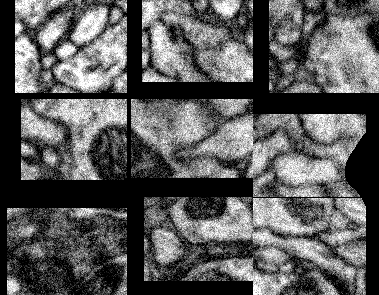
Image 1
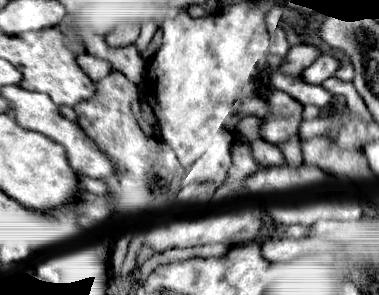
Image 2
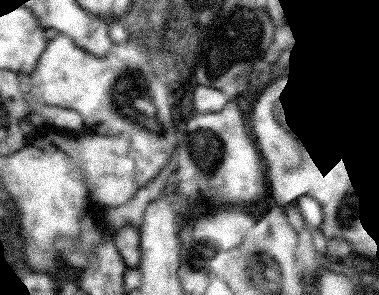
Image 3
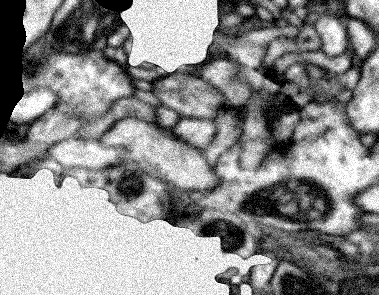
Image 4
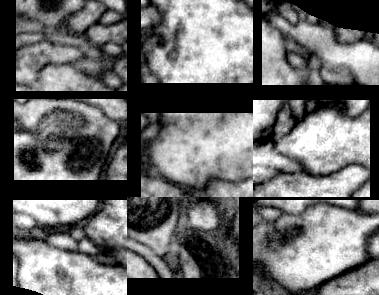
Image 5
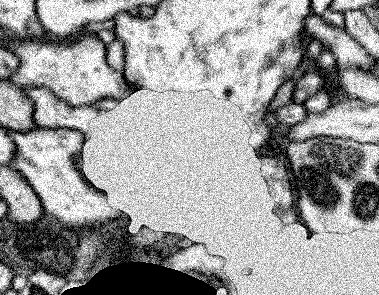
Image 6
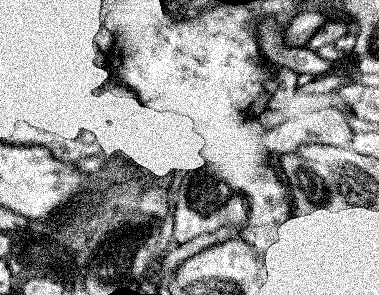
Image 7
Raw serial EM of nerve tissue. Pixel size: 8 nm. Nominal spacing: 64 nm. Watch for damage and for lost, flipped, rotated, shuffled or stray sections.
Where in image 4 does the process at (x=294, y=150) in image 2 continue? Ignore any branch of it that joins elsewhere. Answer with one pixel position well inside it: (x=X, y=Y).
(x=165, y=117)

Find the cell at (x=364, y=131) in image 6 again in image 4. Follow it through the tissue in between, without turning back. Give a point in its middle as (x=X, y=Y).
(x=160, y=154)

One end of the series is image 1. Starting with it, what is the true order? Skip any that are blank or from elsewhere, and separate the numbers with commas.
1, 4, 3, 2, 7, 5, 6

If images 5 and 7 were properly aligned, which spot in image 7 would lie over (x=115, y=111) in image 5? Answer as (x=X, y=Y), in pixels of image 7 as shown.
(x=289, y=142)

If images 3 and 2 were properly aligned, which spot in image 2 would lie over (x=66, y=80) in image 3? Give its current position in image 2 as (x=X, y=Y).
(x=108, y=123)

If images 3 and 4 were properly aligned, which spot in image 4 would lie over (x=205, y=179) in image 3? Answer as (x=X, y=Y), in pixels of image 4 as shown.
(x=189, y=219)

